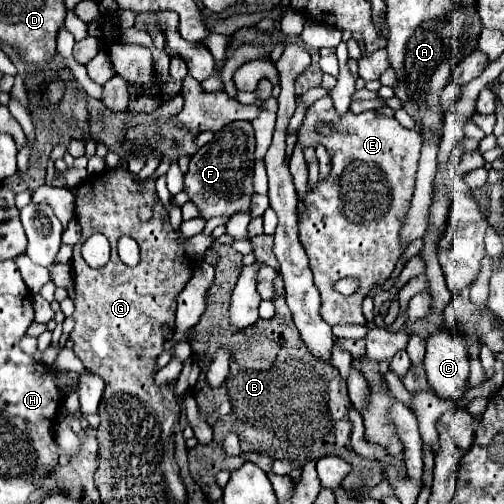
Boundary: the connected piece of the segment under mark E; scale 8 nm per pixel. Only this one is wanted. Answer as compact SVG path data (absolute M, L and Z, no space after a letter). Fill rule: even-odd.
M323 97L309 107L305 121L299 129L299 141L301 147L323 143L327 149L335 149L329 177L319 179L317 187L309 189L307 199L299 201L299 241L309 257L309 265L315 275L315 285L321 293L321 315L329 325L365 325L367 321L361 313L361 301L367 297L367 293L373 289L377 281L387 279L393 273L397 259L403 253L397 237L415 189L415 171L419 163L421 137L417 131L401 127L393 117L385 117L375 111L365 111L359 115L347 111L341 117L333 107L331 97ZM317 125L331 125L333 133L321 135L317 131ZM343 277L353 277L359 283L353 295L341 295L333 289L333 283Z

